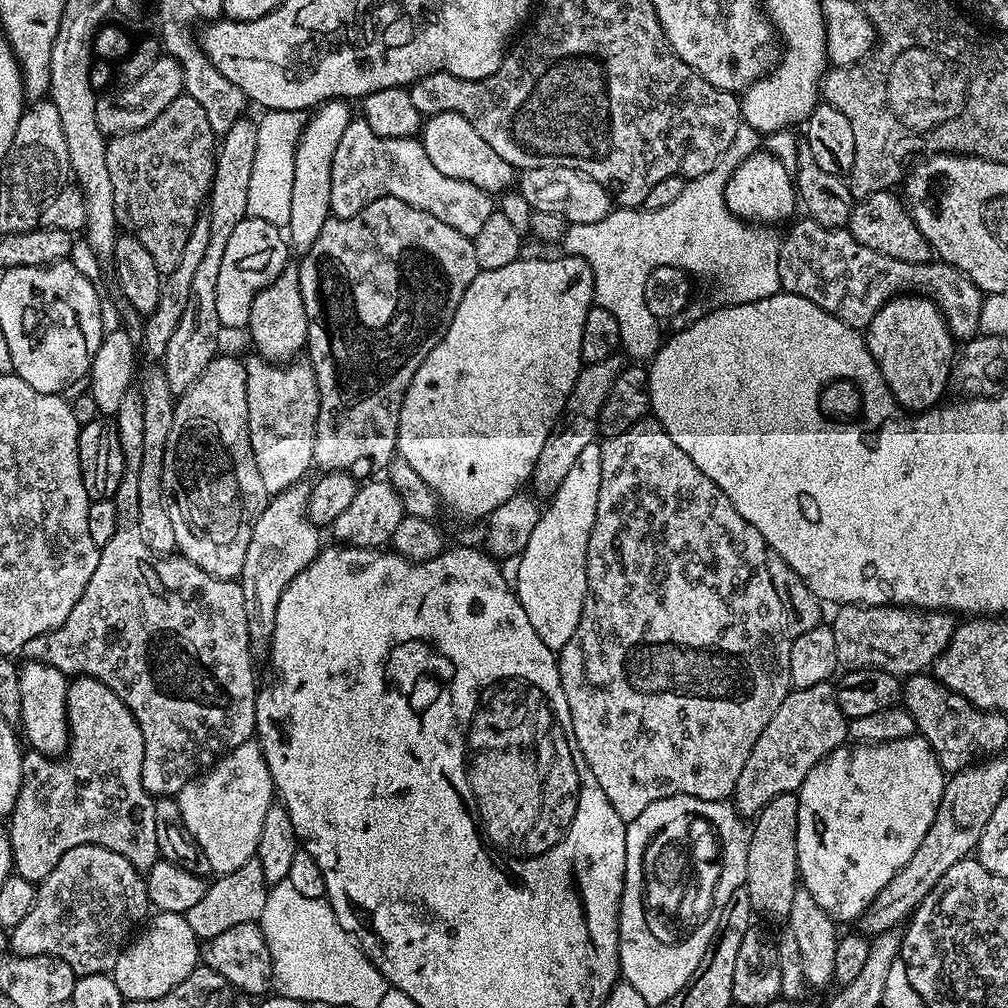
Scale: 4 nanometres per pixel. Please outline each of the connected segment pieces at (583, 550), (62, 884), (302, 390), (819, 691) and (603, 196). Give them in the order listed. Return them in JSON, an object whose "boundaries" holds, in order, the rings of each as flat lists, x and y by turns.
{"boundaries":[[[594,442,590,446,584,447,582,454,578,454,574,458,574,466,570,466,566,478,562,478,562,486,558,486,558,490,547,501,546,507,541,511,538,518,538,526,534,526,534,534,530,534,530,542,526,542,526,550,519,555,518,582,514,589,516,597,522,602,522,610,526,610,526,618,530,618,530,626,534,626,538,638,542,638,542,642,546,642,546,646,550,646,554,650,564,648,566,642,570,642,570,638,574,638,574,630,578,630,578,622,582,618,582,606,588,597,588,550,586,538,594,530,594,518,598,514,598,490,602,490,602,458,600,457,600,444]],[[76,846,40,882,29,913,11,929,10,948,18,956,62,958,77,976,108,974,149,912,147,881,128,859,106,847]],[[252,354,244,360,246,370,246,410,248,411,248,433,250,446,254,454,254,462,258,462,258,474,262,477,269,497,301,483,314,465,314,434,320,409,320,395,316,385,316,375,311,363,303,362,280,363,264,359,259,354]],[[831,683,805,688,793,688,788,697,778,706,778,714,770,718,770,726,762,730,758,742,754,742,754,750,750,750,750,758,746,758,746,766,742,766,742,774,738,774,734,807,741,817,756,818,760,811,778,795,787,792,799,793,802,782,806,782,806,774,818,766,836,748,845,747,849,739,848,717,842,714,842,706,838,706,835,687]],[[549,162,546,166,525,168,519,173,518,184,519,180,520,196,529,204,532,212,547,210,549,214,558,214,569,225,598,222,614,208,614,201,603,184,594,182,570,166]]]}

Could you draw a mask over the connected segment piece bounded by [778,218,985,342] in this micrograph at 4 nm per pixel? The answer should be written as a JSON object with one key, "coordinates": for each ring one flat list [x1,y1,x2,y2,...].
{"coordinates":[[801,218,788,233,783,233,778,254,778,278,783,291,806,298,814,302,814,306,822,306,822,310,857,330,867,329,874,314,878,314,878,310,882,310,882,306,886,306,886,302,890,302,895,296,919,294,936,303,957,341,967,342,980,332,980,315,985,293,974,282,970,282,965,272,943,262,915,264,878,254,878,250,870,250,870,246,859,244,849,234,847,227,827,228,813,220]]}

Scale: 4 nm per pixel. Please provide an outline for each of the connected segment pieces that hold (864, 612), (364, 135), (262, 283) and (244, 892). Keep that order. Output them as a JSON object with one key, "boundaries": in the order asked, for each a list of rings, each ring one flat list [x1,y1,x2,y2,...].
{"boundaries":[[[858,603,837,607,835,612,830,626,834,630,834,648,838,650,837,665,844,670,877,668,901,678,931,669,958,627,957,621,952,621,955,619,944,610]],[[353,118,342,130,342,138,338,141,338,150,334,150,332,169,330,170,330,206,331,215,338,218,350,218,358,210,362,210,371,200,377,200,383,196,390,198,402,198,410,206,418,210,426,210,426,214,434,214,446,226,454,226,462,234,473,237,482,230,486,218,494,211,493,197,483,192,478,186,461,179,448,178,437,169,427,157,426,150,421,141,416,138,403,136,402,138,382,138,370,130,370,126,362,118]],[[245,216,230,234,230,242,226,242,226,254,222,254,222,267,218,274,218,318,221,329,243,329,250,318,250,306,257,294,274,278,289,267,288,252,290,244,285,233,276,225,266,222,257,216]],[[256,859,246,862,246,866,238,866,225,876,216,876,215,879,205,887,204,897,194,906,190,906,188,912,183,913,186,922,200,942,206,942,230,926,242,926,243,924,257,923,266,910,266,898,268,897,269,884,266,882,266,874,262,874,262,866]]]}

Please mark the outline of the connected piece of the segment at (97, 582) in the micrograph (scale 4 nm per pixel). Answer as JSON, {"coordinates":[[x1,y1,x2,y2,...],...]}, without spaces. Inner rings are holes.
{"coordinates":[[133,390,122,398,122,406,118,406,114,417,114,423,118,430,118,438,122,442,122,454,124,455,124,473,122,482,118,482,114,501,117,508,117,528,110,540,100,549,98,566,94,566,94,574,90,574,90,582,86,582,86,590,82,590,82,598,74,602,74,610,70,610,66,622,38,638,30,638,22,649,23,655,29,661,36,661,46,666,54,666,54,670,62,670,69,678,89,676,98,682,102,682,129,708,142,730,142,742,144,743,144,757,142,758,142,786,154,798,175,797,176,793,186,786,196,775,209,769,221,756,225,756,230,750,242,746,242,742,253,739,256,731,256,672,252,669,254,653,250,647,248,638,248,615,246,614,246,598,242,586,236,580,223,580,217,576,206,574,194,562,179,554,160,555,152,551,145,542,144,535,138,522,138,470,142,466,142,398,139,391]]}

